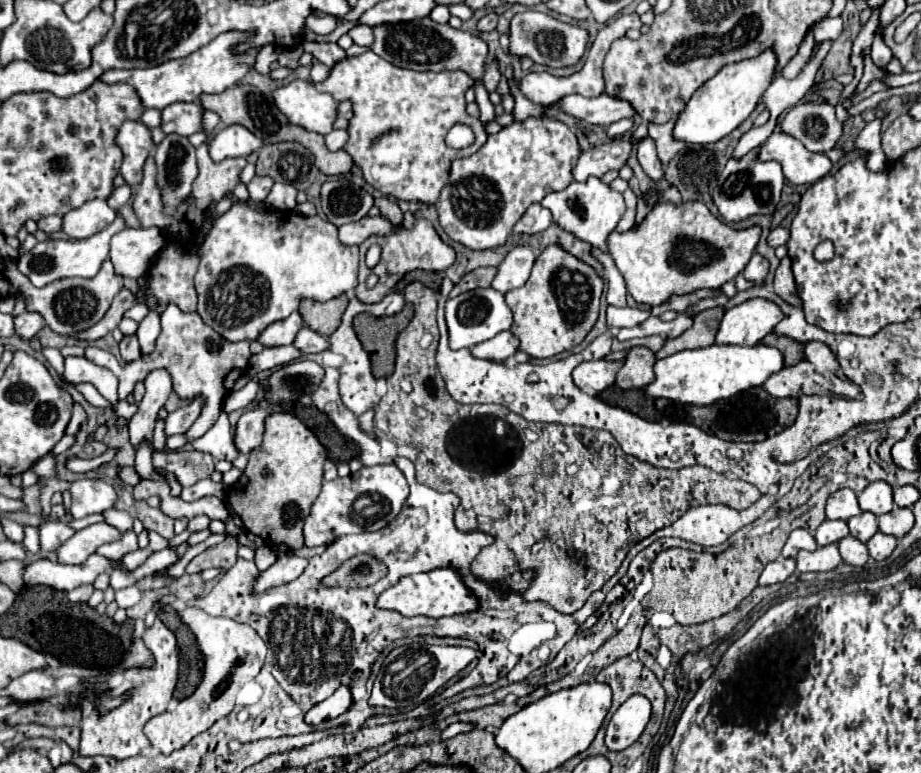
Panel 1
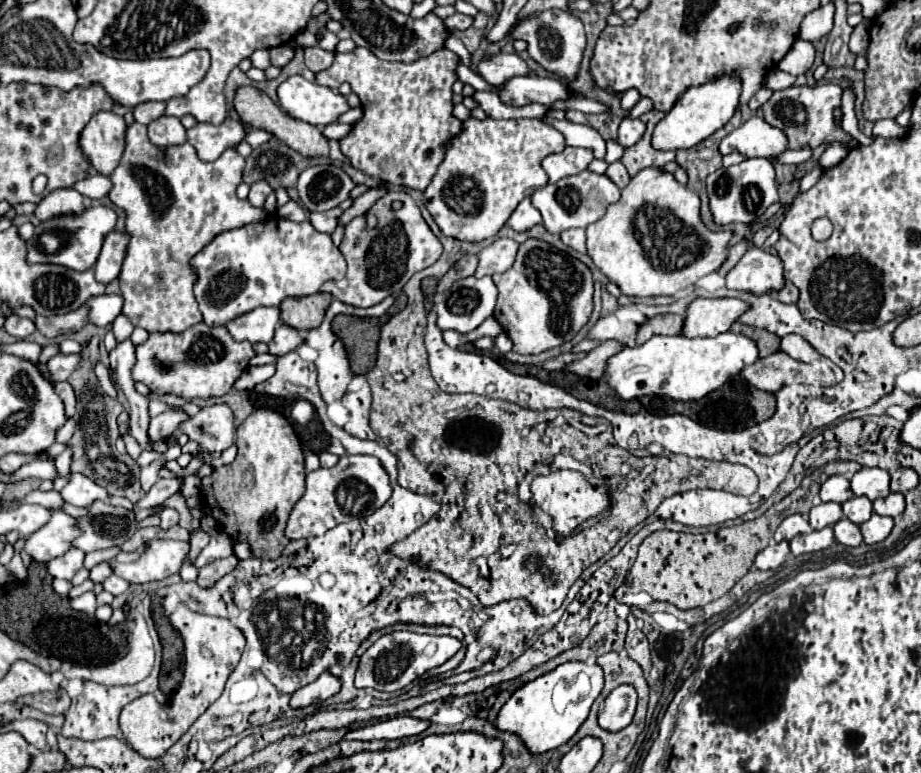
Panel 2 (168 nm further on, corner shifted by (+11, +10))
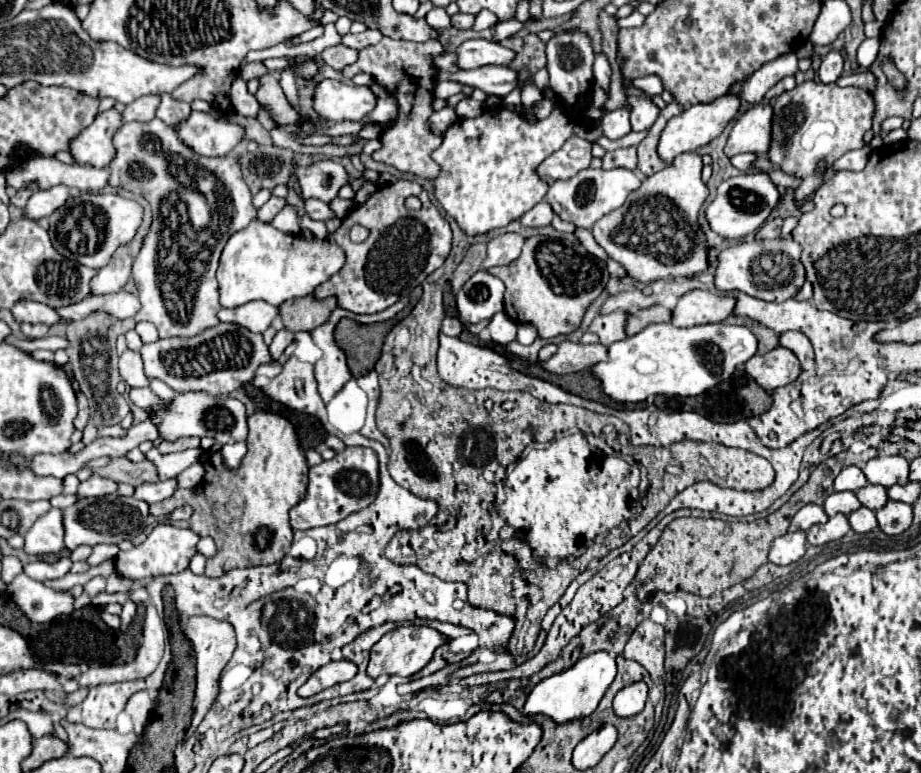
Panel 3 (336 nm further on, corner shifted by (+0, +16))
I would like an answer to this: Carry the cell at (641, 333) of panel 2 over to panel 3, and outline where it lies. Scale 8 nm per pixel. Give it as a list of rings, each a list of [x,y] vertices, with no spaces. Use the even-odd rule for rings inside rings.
[[[662,304],[644,308],[644,310],[636,312],[636,314],[630,314],[630,318],[626,322],[626,334],[634,336],[634,332],[640,332],[642,328],[646,328],[650,324],[670,322],[670,316],[672,316],[672,310],[666,308],[666,306],[662,306]]]

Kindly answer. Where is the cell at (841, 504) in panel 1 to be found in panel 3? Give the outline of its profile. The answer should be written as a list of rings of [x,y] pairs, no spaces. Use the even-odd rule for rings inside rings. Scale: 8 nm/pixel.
[[[846,466],[834,480],[834,490],[836,492],[856,492],[868,484],[864,472],[858,466]]]

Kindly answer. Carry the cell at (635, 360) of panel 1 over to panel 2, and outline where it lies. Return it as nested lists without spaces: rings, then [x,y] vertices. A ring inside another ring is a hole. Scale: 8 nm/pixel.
[[[601,342],[597,348],[587,352],[585,358],[565,364],[565,370],[571,374],[577,374],[577,376],[599,380],[603,376],[603,362],[607,362],[607,358],[611,354],[617,354],[621,348],[623,346],[619,346],[619,342]]]

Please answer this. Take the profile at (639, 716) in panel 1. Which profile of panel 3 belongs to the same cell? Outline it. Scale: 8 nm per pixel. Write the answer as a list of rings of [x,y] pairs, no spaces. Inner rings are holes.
[[[634,682],[626,688],[622,688],[614,698],[616,716],[620,716],[620,718],[636,716],[638,712],[642,712],[646,696],[648,696],[648,688],[644,682]]]

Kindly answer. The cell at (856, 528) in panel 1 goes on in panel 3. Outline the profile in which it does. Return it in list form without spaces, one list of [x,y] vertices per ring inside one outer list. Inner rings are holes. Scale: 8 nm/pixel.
[[[868,484],[868,486],[860,488],[860,490],[856,492],[856,496],[858,496],[858,500],[860,500],[862,506],[866,506],[866,508],[870,508],[870,510],[874,510],[874,512],[888,502],[886,488],[878,488],[878,486],[874,486],[874,484]]]

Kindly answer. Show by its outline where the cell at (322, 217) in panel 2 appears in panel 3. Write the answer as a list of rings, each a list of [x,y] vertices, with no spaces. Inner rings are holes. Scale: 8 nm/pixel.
[[[314,198],[306,200],[306,214],[308,214],[312,220],[320,220],[320,222],[326,222],[326,220],[330,220],[330,218],[336,216],[334,210],[332,210],[326,202],[314,200]]]

